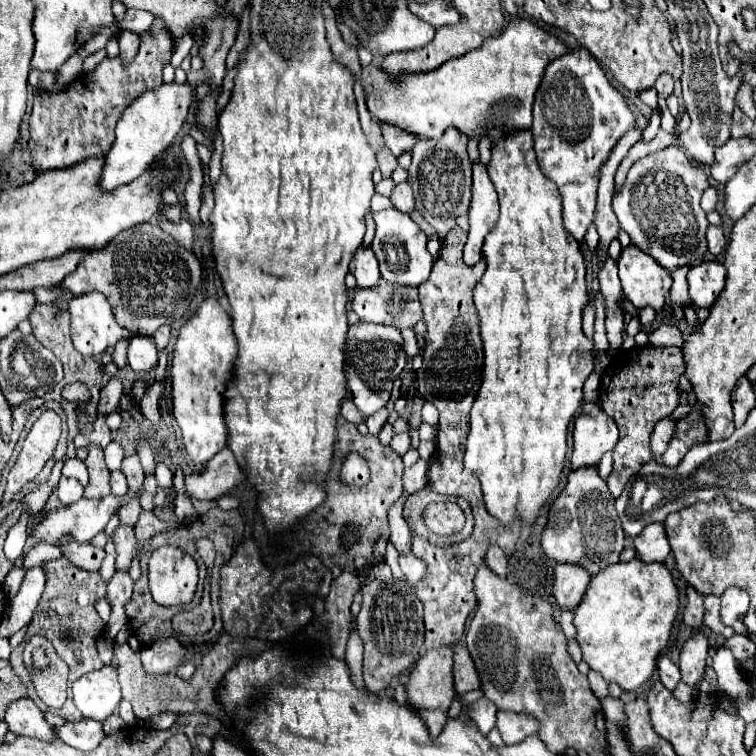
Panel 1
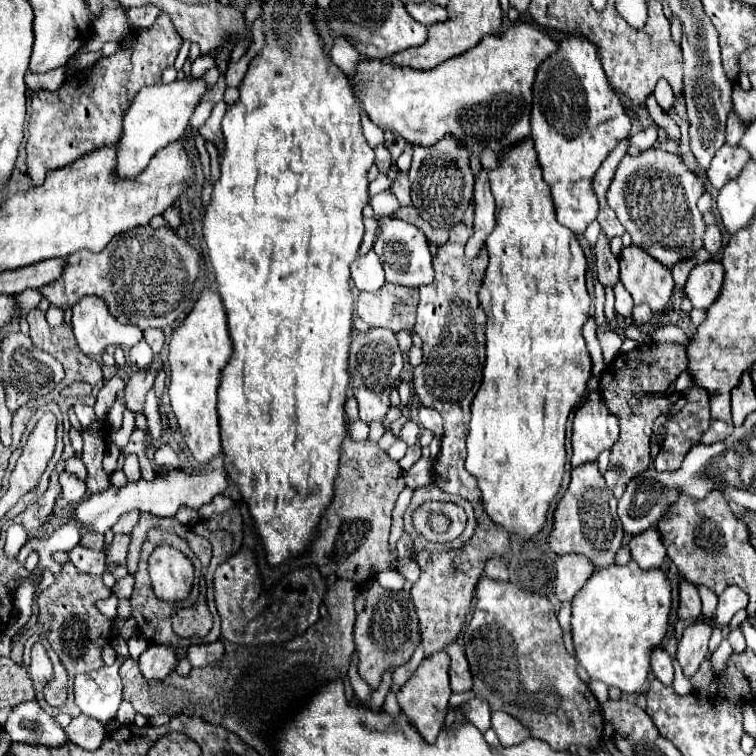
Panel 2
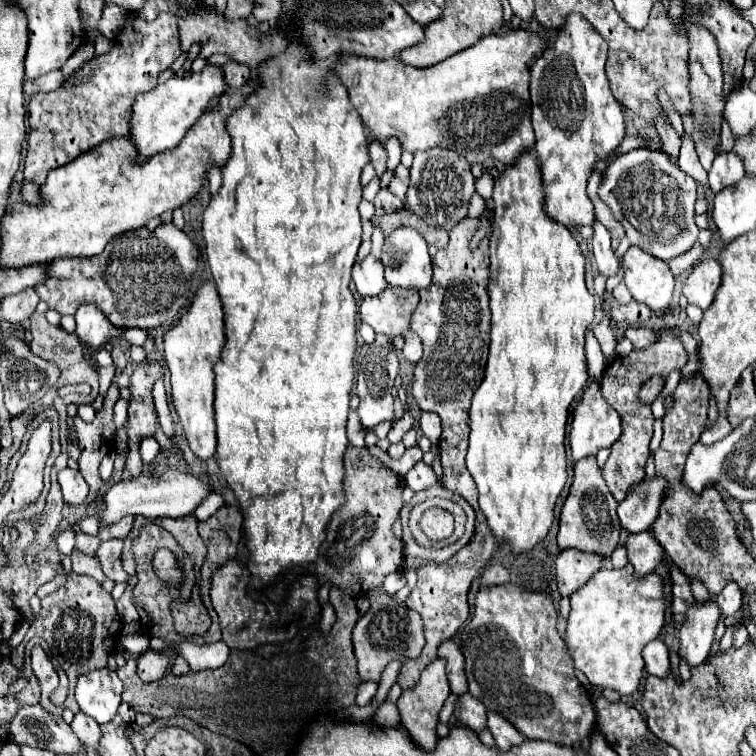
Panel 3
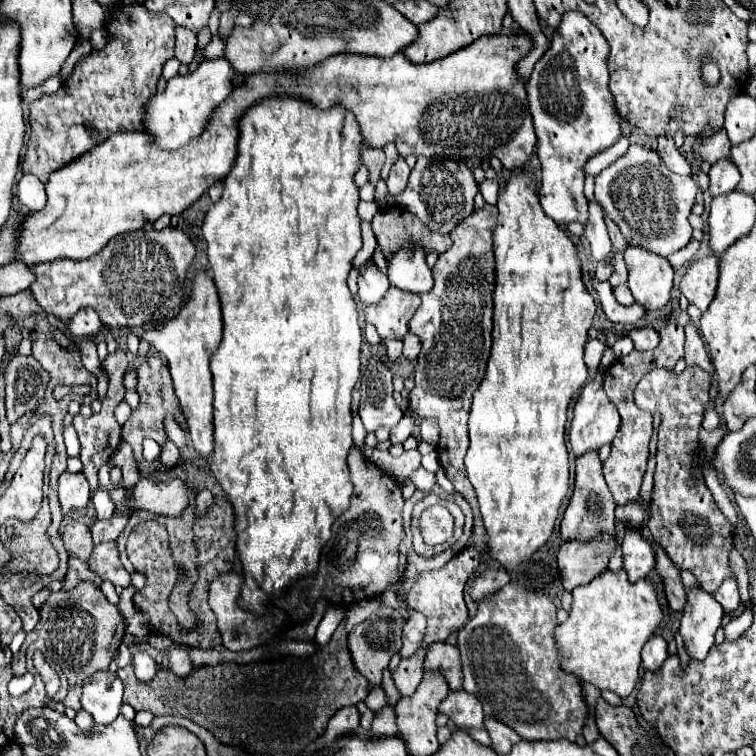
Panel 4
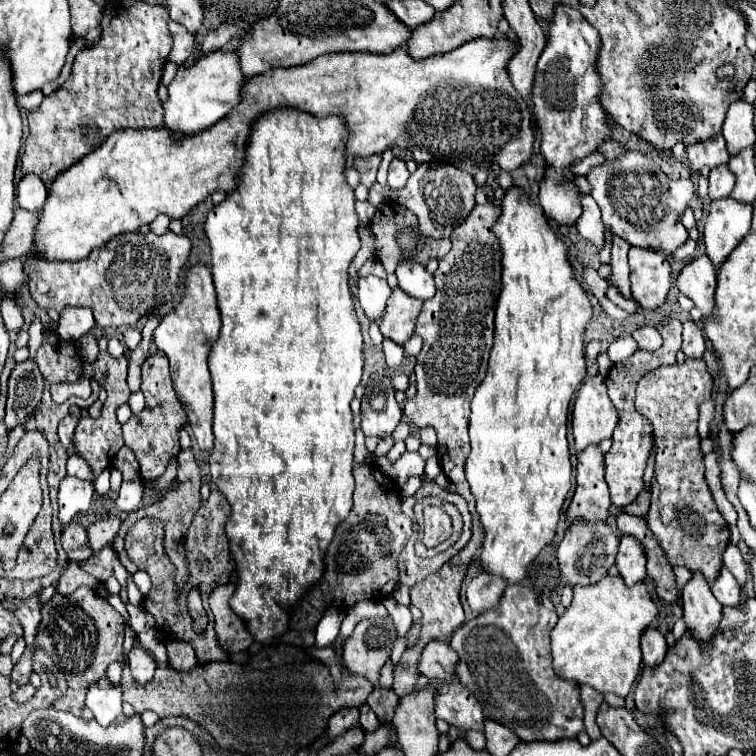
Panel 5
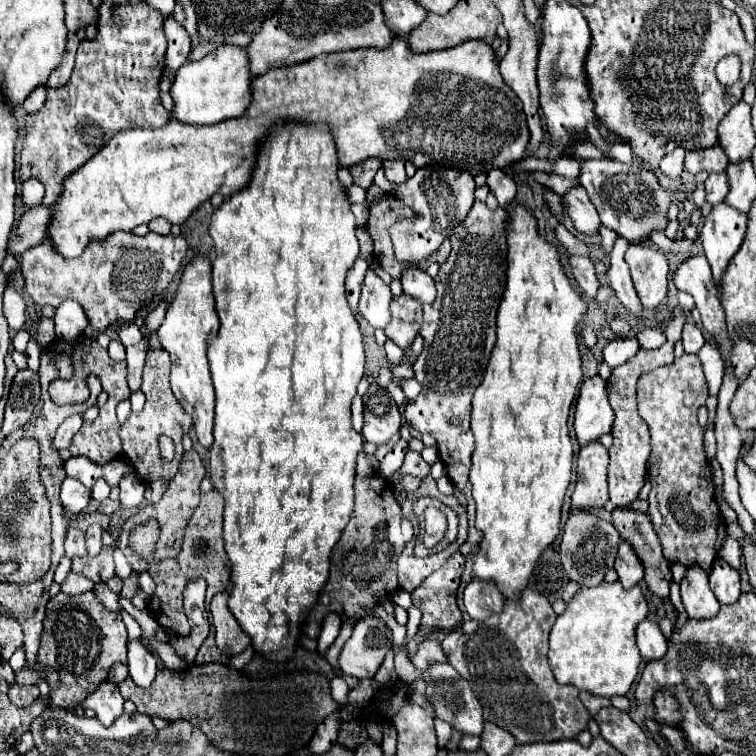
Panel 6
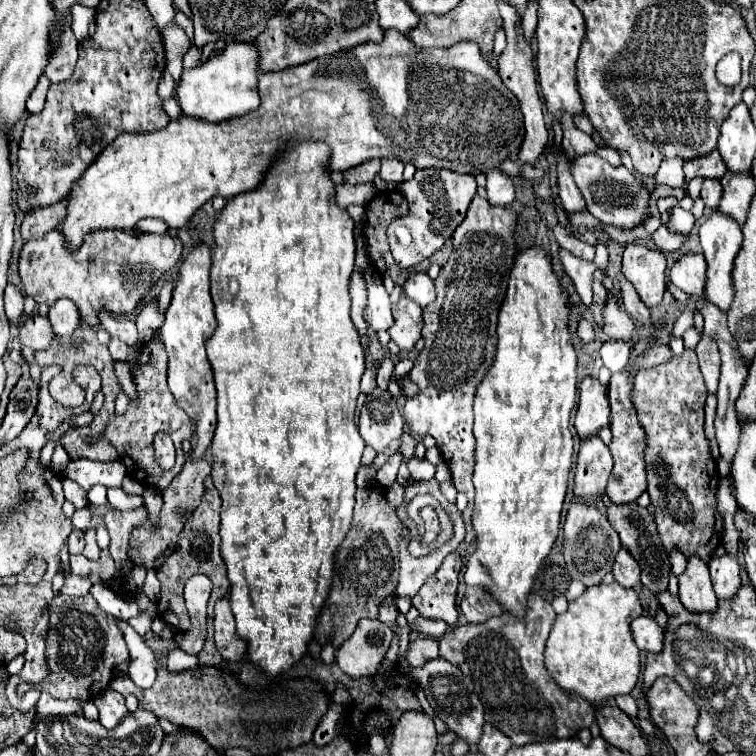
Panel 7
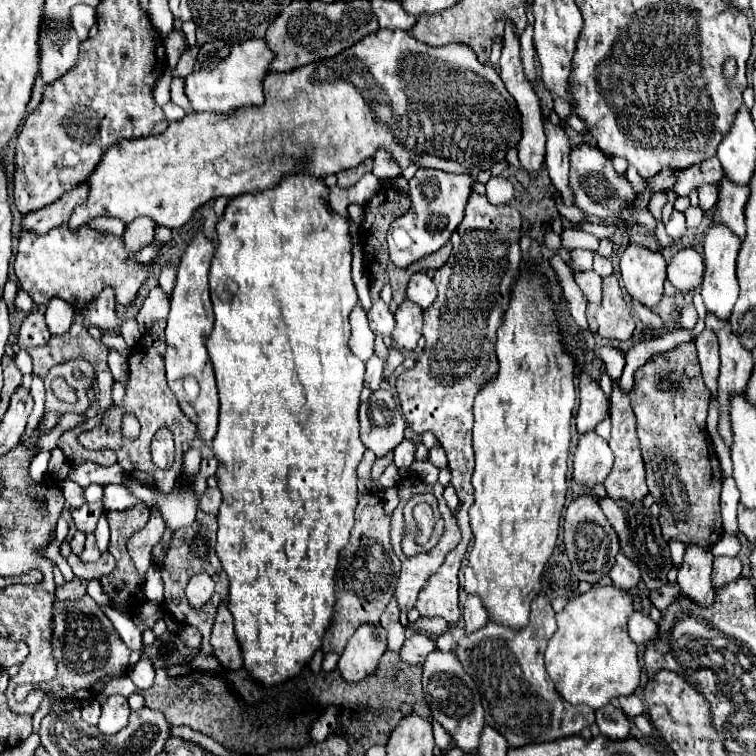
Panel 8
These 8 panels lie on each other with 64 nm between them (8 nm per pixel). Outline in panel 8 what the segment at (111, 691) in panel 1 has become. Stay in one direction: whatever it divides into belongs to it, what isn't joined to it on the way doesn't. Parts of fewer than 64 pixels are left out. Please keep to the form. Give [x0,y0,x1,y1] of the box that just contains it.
[98,694,130,736]

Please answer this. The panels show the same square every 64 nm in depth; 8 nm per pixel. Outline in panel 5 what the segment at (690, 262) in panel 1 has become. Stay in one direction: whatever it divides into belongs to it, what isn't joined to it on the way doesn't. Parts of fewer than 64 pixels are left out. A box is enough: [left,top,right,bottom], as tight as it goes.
[586,150,696,254]

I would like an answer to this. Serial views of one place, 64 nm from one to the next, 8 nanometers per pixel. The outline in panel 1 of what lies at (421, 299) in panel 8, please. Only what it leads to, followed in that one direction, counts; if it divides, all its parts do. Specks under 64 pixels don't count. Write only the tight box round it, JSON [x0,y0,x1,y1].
[372,208,434,286]

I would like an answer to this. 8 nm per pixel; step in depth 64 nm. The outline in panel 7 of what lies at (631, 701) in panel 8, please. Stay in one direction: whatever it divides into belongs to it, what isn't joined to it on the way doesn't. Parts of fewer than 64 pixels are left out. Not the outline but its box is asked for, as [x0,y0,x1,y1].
[616,696,638,718]

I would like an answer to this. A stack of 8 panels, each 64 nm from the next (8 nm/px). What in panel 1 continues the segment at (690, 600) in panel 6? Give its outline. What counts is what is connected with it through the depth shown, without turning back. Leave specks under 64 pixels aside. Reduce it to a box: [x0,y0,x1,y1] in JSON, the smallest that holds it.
[680,630,708,688]

